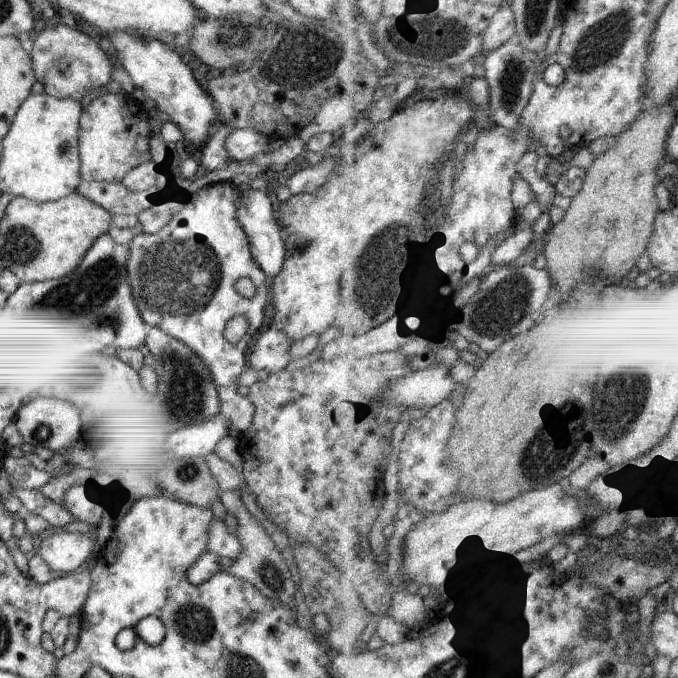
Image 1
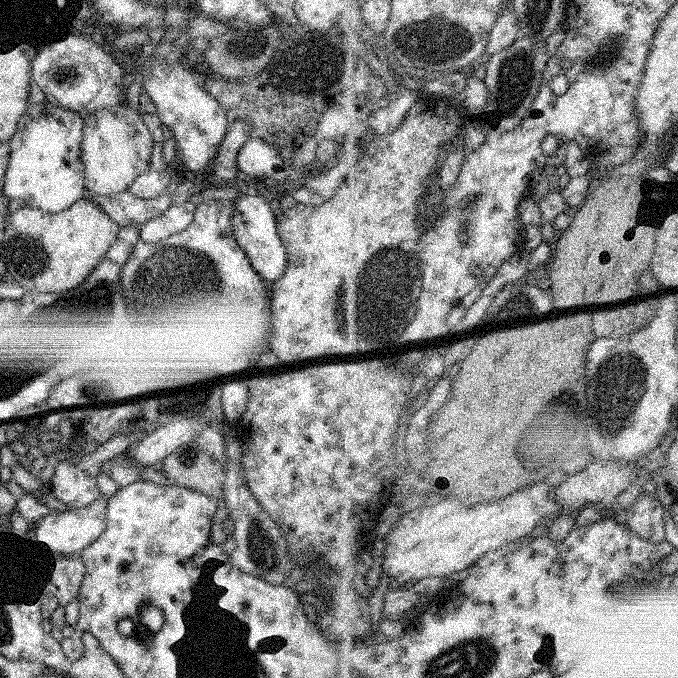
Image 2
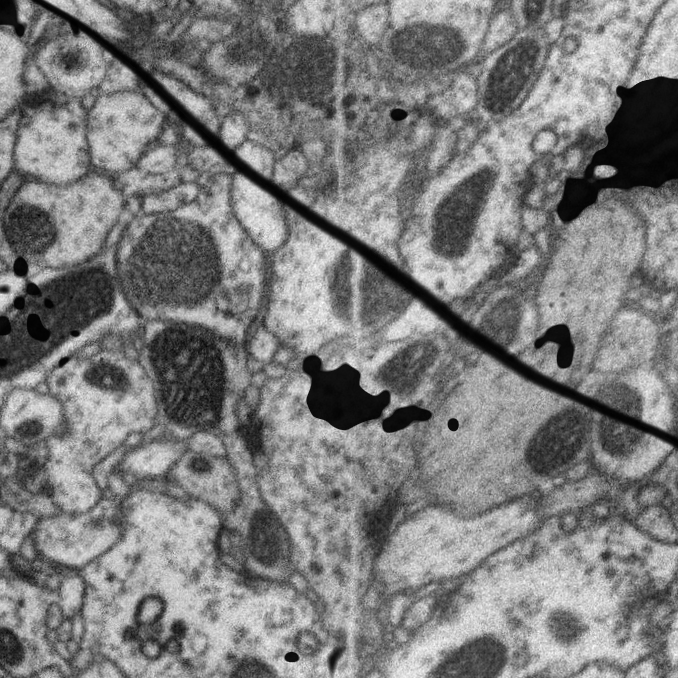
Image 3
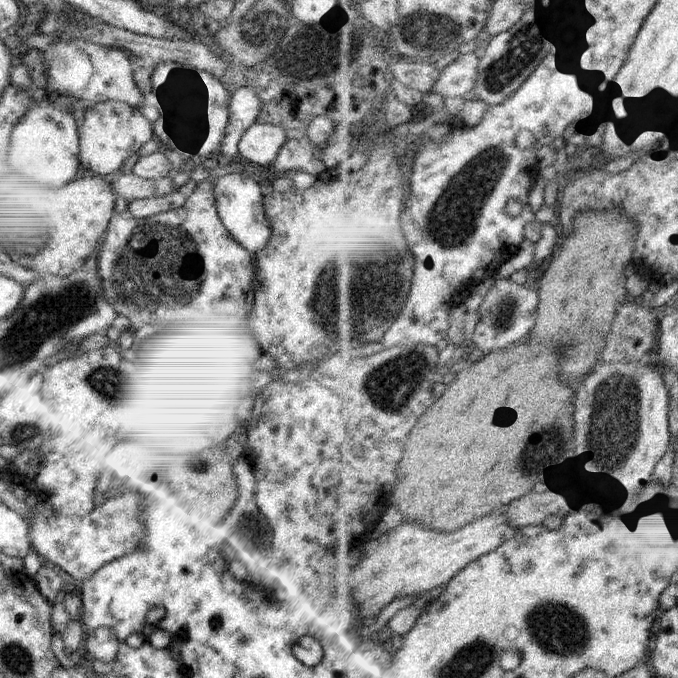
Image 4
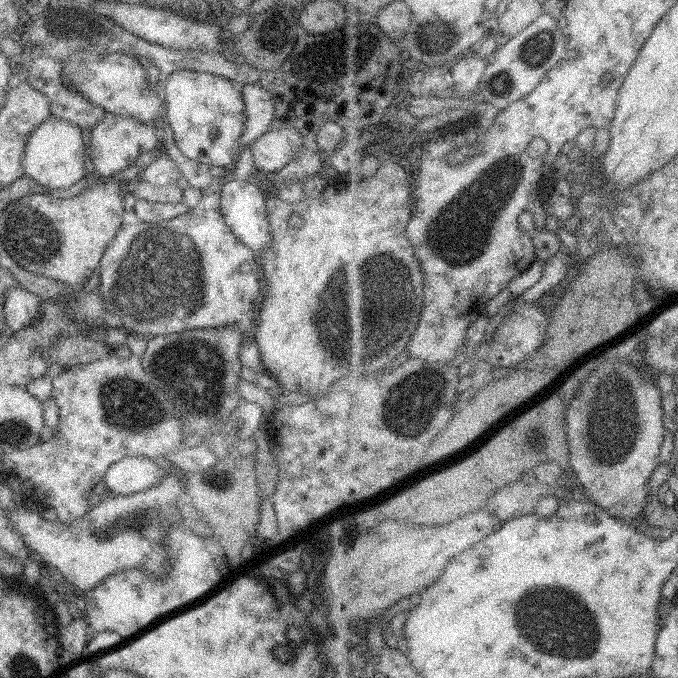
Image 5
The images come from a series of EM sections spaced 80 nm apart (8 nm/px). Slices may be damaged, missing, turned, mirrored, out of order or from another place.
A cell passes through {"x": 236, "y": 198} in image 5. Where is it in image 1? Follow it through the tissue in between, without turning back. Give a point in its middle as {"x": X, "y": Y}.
{"x": 254, "y": 211}

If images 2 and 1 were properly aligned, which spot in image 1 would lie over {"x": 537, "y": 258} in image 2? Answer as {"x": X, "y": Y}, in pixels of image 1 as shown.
{"x": 534, "y": 245}

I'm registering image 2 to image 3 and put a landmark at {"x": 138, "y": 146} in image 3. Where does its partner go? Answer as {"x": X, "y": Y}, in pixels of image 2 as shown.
{"x": 133, "y": 167}

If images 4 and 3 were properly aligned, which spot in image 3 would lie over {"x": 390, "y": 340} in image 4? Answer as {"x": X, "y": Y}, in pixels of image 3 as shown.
{"x": 405, "y": 328}

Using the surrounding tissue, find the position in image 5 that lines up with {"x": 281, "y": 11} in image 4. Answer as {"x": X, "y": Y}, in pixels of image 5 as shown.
{"x": 288, "y": 18}

